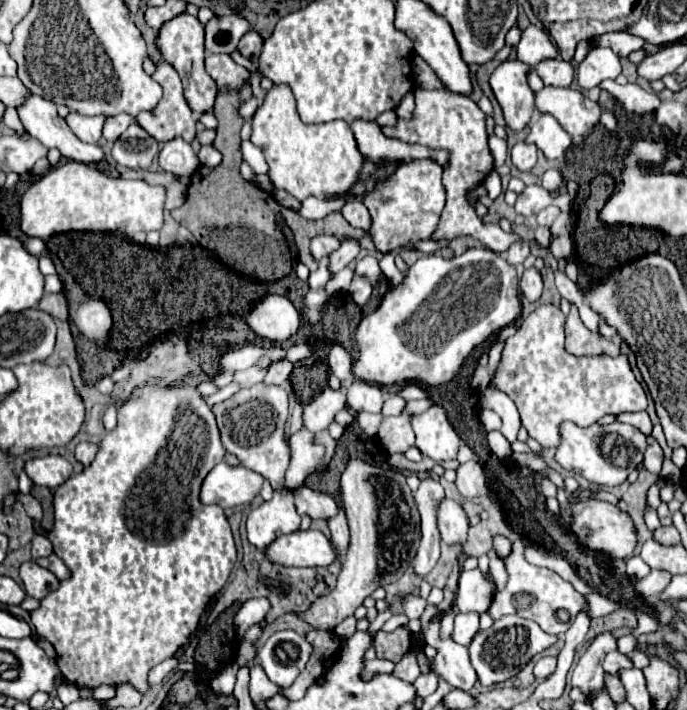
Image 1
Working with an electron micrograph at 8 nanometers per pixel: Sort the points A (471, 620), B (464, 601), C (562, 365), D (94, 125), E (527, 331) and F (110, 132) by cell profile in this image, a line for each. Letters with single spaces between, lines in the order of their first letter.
A
B
C E
D
F

